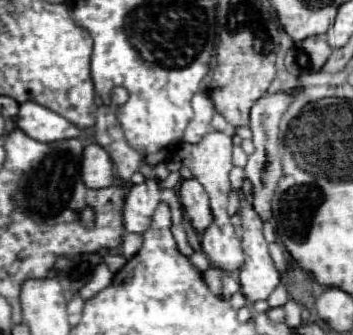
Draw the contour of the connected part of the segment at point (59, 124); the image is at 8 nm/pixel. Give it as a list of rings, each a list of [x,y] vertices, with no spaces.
[[[26,101],[20,105],[20,111],[16,115],[16,127],[22,129],[28,137],[44,143],[74,139],[80,135],[80,129],[74,123],[34,101]]]

